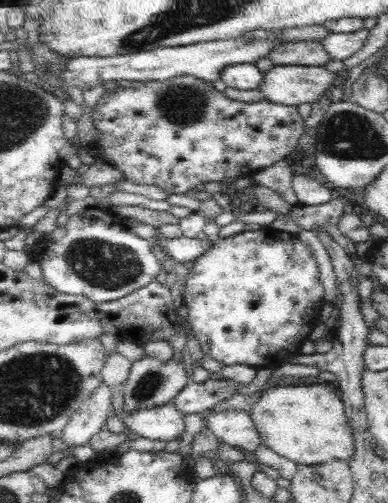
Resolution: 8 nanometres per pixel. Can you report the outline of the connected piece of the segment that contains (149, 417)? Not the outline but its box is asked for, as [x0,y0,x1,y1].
[122,404,185,441]

